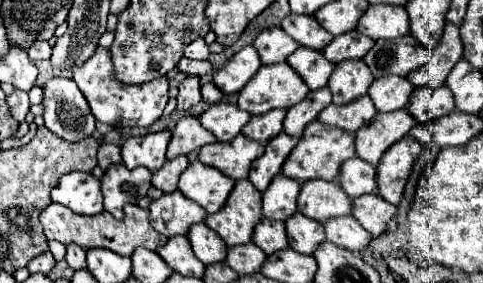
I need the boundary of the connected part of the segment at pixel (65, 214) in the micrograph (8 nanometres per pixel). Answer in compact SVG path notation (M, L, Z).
M50 203L42 213L40 213L40 223L44 227L44 235L46 239L56 239L64 245L68 243L76 243L80 245L84 251L92 249L92 247L104 247L110 249L118 255L130 255L136 247L146 247L146 249L156 249L162 247L168 239L160 237L160 233L154 231L154 227L150 225L148 219L148 209L142 209L138 205L128 203L124 207L124 219L118 221L114 219L108 211L102 211L98 215L78 215L72 209L60 205L60 203Z

